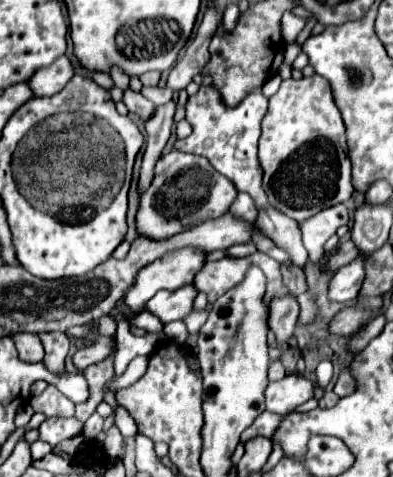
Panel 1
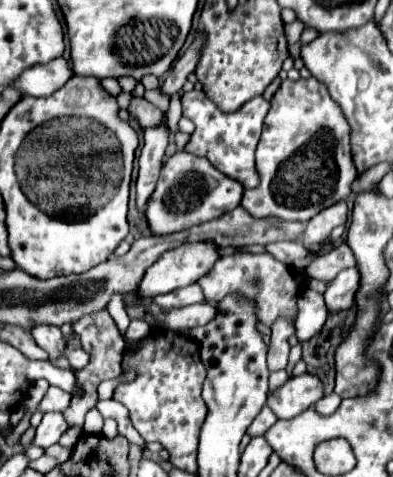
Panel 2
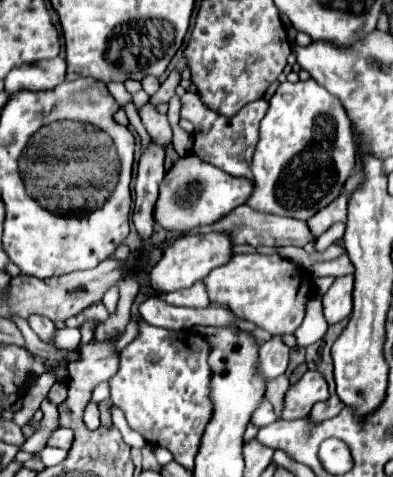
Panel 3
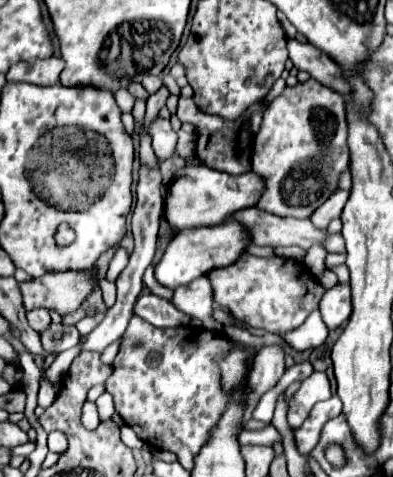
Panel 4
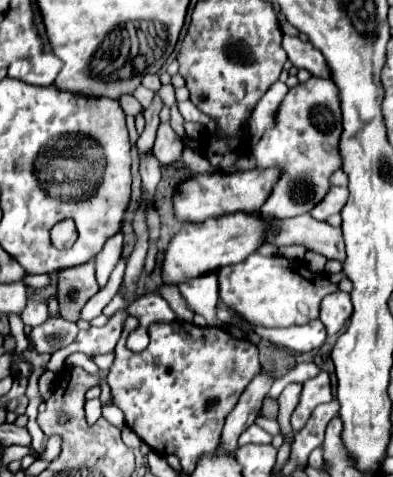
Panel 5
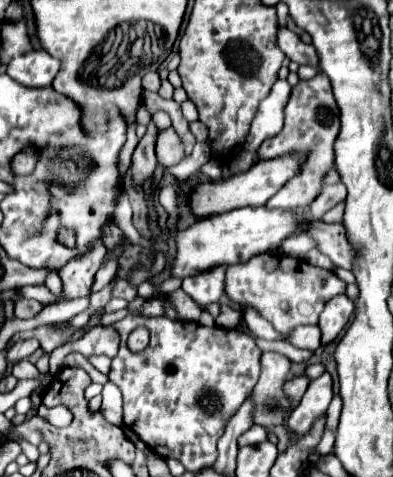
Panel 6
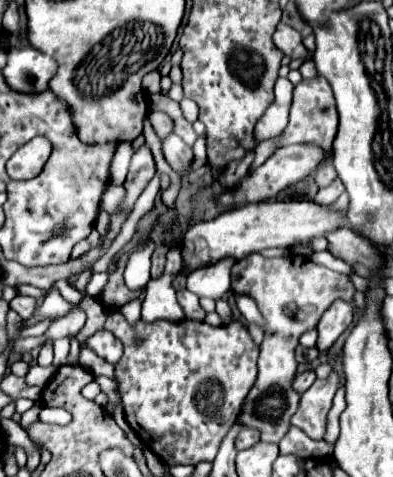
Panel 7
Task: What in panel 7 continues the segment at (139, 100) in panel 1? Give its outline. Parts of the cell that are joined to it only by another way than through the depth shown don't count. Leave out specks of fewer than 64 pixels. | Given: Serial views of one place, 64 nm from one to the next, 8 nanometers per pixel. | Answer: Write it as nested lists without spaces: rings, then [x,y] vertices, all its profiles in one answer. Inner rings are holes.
[[[170,132],[162,140],[162,154],[164,154],[164,160],[172,166],[174,172],[188,168],[190,162],[192,162],[192,148],[186,146],[184,140],[180,136],[176,136],[174,132]]]

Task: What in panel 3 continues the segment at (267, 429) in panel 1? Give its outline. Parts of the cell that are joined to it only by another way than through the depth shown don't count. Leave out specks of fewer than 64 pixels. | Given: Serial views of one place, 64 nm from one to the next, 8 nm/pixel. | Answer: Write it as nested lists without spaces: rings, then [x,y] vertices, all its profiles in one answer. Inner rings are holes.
[[[264,398],[262,400],[262,404],[260,404],[260,408],[254,412],[254,416],[252,416],[252,424],[256,426],[256,428],[264,428],[264,426],[268,426],[268,424],[272,424],[276,420],[276,414],[274,414],[274,410],[272,410],[272,404]]]

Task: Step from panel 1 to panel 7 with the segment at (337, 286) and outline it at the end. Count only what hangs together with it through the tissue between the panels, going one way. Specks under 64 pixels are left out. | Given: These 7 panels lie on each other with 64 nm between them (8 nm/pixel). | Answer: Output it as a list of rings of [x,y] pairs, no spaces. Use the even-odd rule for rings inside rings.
[[[336,300],[318,322],[318,350],[328,350],[336,338],[350,326],[354,308],[346,300]]]

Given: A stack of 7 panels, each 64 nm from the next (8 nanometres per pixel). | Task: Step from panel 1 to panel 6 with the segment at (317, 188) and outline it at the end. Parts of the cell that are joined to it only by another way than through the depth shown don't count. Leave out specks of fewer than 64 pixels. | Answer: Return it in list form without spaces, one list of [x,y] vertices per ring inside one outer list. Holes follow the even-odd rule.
[[[318,72],[312,80],[302,80],[292,88],[290,100],[284,108],[284,128],[262,142],[258,148],[260,160],[272,160],[280,158],[284,154],[302,154],[304,160],[300,164],[300,170],[294,178],[290,178],[268,202],[266,208],[306,208],[312,204],[312,200],[322,190],[322,178],[330,168],[334,168],[334,140],[340,132],[340,118],[338,118],[338,106],[332,96],[330,80],[324,72]]]

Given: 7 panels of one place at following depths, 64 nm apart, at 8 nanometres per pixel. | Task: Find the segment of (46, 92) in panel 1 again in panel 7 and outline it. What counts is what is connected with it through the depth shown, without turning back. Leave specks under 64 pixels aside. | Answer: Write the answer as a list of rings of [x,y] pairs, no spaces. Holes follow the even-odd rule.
[[[22,48],[8,52],[8,64],[2,74],[18,92],[44,92],[56,70],[58,64],[54,58],[34,48]]]

